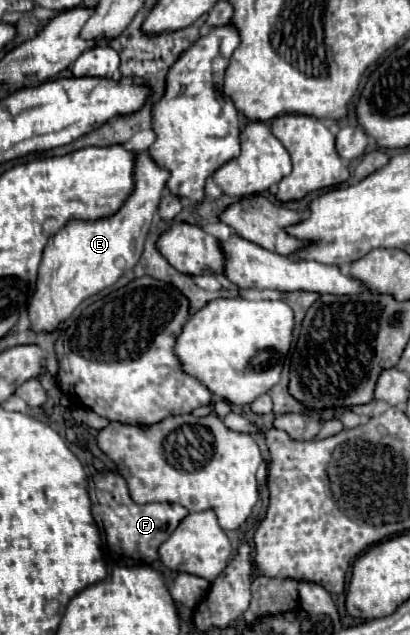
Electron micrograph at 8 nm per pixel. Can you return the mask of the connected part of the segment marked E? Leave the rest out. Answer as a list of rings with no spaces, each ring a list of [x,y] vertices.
[[[135,153],[135,189],[123,207],[101,221],[69,221],[53,239],[51,247],[45,247],[43,259],[39,265],[37,291],[29,303],[29,321],[31,331],[49,333],[57,323],[67,321],[81,301],[87,297],[111,287],[125,271],[133,269],[143,253],[143,241],[147,237],[151,219],[157,211],[161,191],[169,173],[159,165],[153,165],[153,159],[145,153]]]

